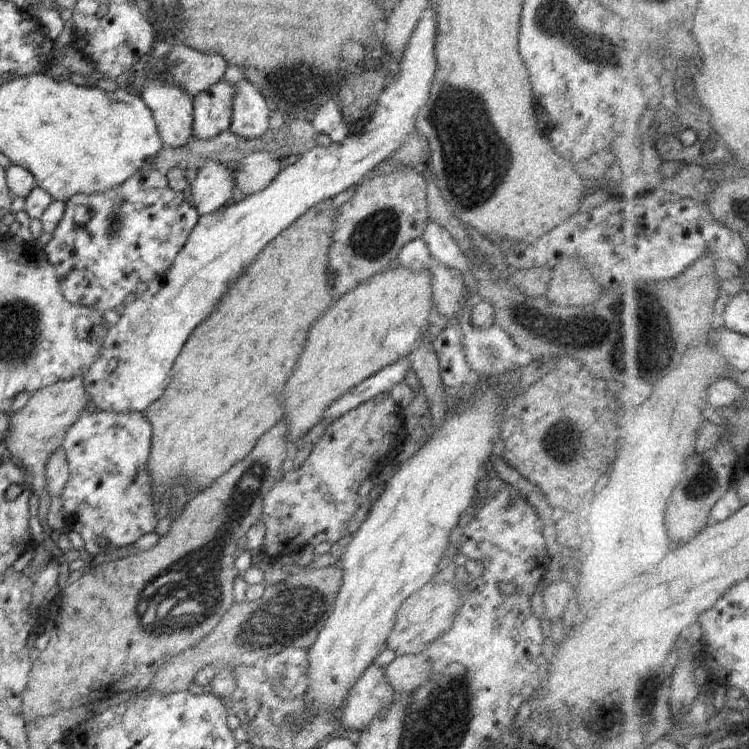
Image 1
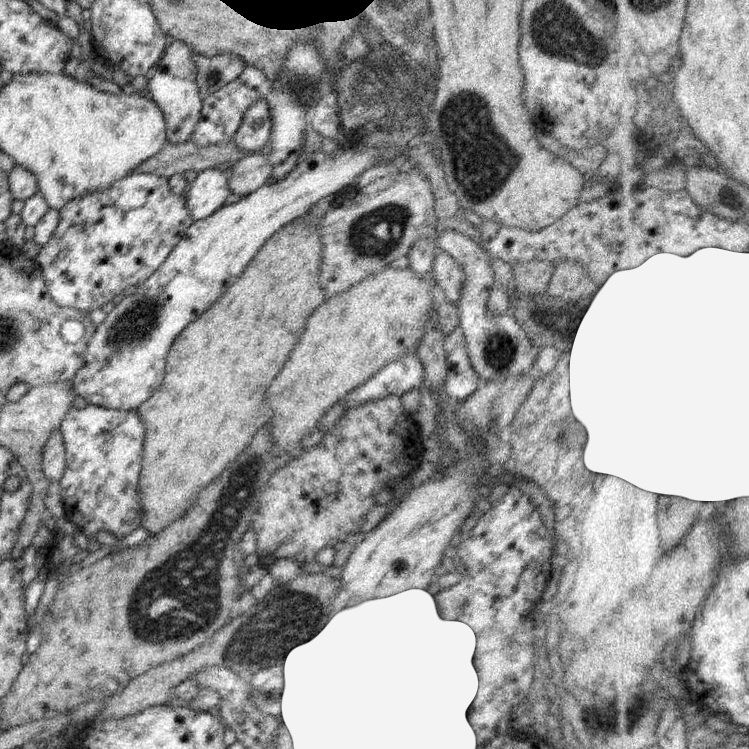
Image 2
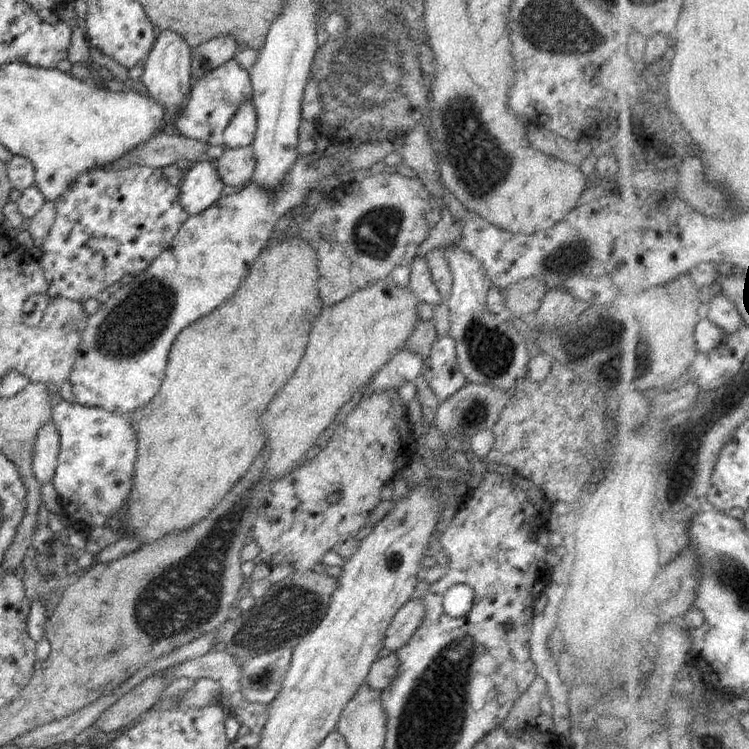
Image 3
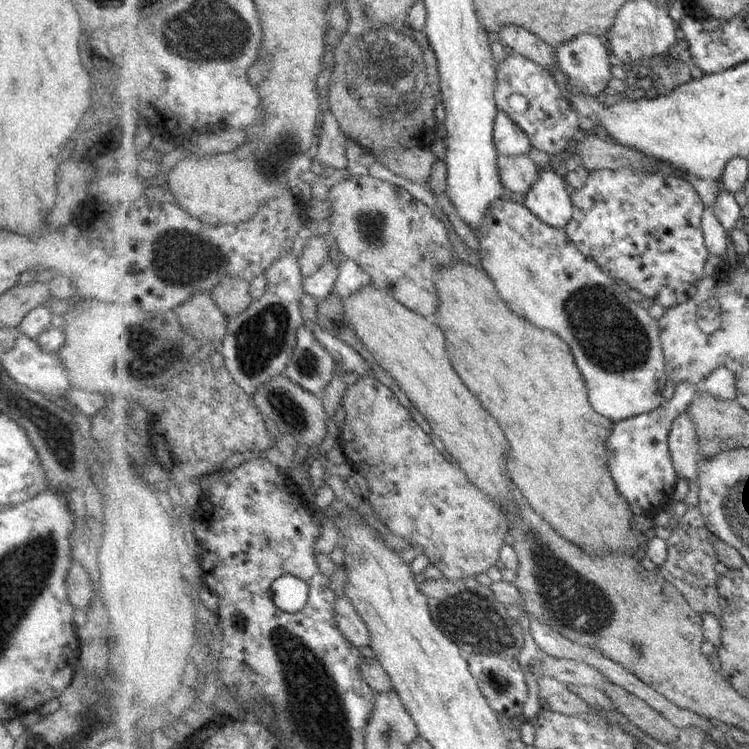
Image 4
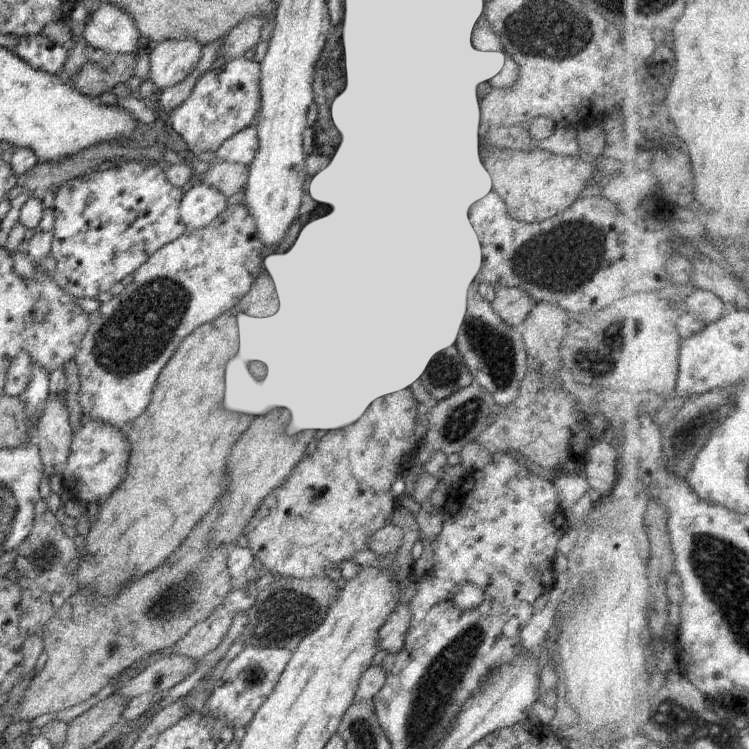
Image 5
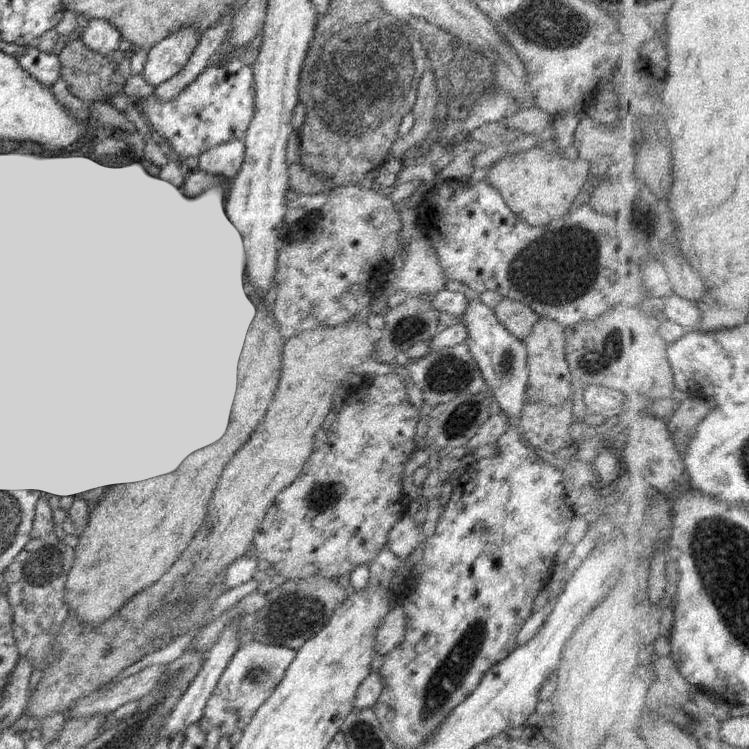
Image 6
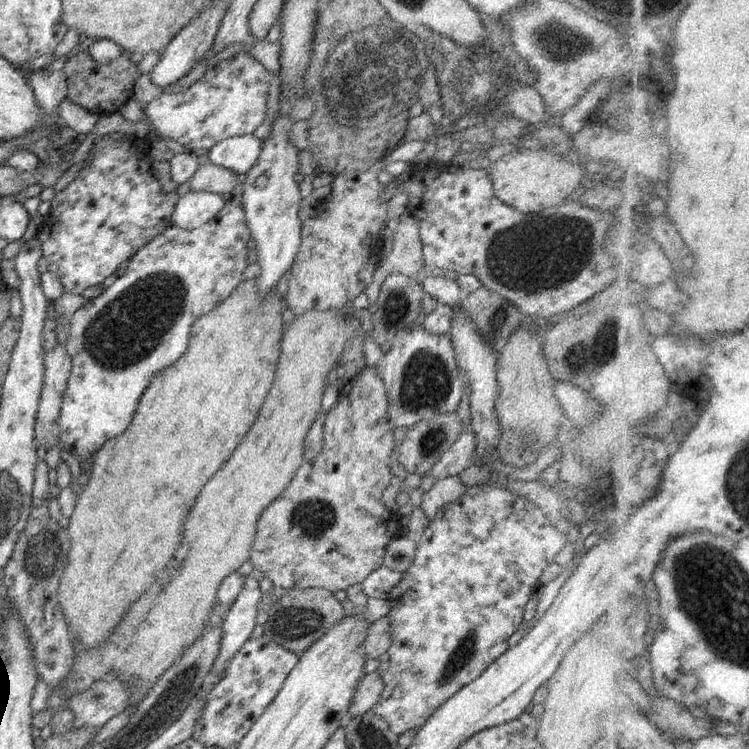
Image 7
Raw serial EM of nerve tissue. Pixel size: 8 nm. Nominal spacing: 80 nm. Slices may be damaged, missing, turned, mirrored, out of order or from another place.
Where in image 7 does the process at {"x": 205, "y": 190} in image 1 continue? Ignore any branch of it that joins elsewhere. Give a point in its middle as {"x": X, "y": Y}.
{"x": 195, "y": 209}

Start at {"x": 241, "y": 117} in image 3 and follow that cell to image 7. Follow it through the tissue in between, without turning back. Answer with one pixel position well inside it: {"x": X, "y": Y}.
{"x": 240, "y": 153}

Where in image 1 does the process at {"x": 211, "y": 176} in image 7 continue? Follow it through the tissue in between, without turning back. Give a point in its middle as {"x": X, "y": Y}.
{"x": 254, "y": 174}

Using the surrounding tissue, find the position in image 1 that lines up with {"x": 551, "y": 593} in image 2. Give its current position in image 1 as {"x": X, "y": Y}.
{"x": 553, "y": 588}

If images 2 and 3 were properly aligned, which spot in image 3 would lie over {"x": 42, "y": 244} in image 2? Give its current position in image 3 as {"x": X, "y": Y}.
{"x": 41, "y": 233}

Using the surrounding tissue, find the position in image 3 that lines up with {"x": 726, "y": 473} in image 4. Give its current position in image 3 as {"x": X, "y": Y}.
{"x": 2, "y": 472}

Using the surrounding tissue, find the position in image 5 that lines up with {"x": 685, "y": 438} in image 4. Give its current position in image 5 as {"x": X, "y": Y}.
{"x": 53, "y": 438}

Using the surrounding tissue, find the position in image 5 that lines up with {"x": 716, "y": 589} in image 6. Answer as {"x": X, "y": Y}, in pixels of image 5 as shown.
{"x": 717, "y": 601}

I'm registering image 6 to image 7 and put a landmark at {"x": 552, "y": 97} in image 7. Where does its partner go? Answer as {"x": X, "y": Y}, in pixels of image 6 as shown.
{"x": 548, "y": 85}

